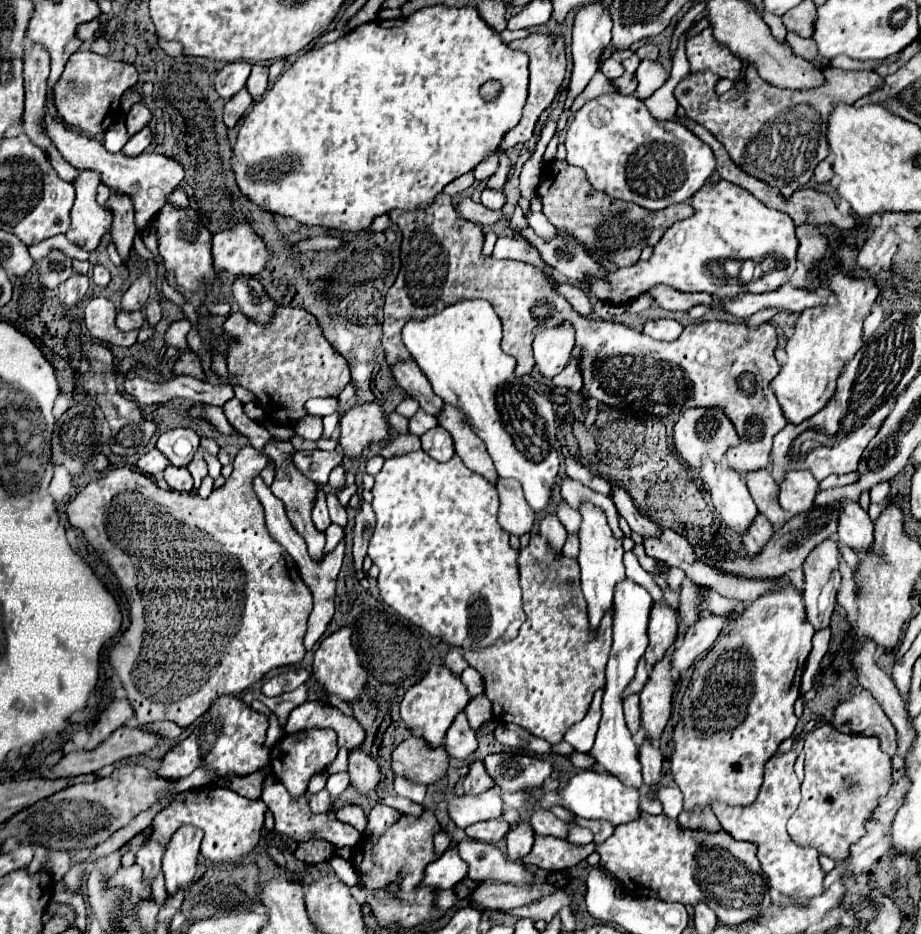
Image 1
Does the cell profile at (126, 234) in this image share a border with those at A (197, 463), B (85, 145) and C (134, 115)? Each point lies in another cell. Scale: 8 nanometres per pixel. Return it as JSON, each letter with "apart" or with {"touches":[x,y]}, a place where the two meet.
{"A":"apart","B":{"touches":[132,206]},"C":"apart"}

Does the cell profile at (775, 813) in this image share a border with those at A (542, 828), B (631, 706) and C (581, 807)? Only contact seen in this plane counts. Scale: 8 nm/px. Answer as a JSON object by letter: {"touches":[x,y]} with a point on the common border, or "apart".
{"A":"apart","B":"apart","C":"apart"}

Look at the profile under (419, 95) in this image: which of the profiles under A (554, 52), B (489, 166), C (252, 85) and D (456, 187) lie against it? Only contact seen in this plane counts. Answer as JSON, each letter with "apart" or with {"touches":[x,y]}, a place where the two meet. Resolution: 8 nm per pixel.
{"A":{"touches":[528,90]},"B":{"touches":[484,159]},"C":{"touches":[263,93]},"D":{"touches":[455,179]}}

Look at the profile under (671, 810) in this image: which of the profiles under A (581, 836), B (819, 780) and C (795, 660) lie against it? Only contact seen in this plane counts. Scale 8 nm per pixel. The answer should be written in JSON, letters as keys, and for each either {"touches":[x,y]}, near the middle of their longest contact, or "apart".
{"A":"apart","B":"apart","C":{"touches":[681,793]}}

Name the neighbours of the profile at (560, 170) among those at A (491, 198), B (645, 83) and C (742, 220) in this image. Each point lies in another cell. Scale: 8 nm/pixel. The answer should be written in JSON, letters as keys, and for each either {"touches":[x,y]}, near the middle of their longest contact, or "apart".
{"A":"apart","B":"apart","C":{"touches":[675,222]}}

